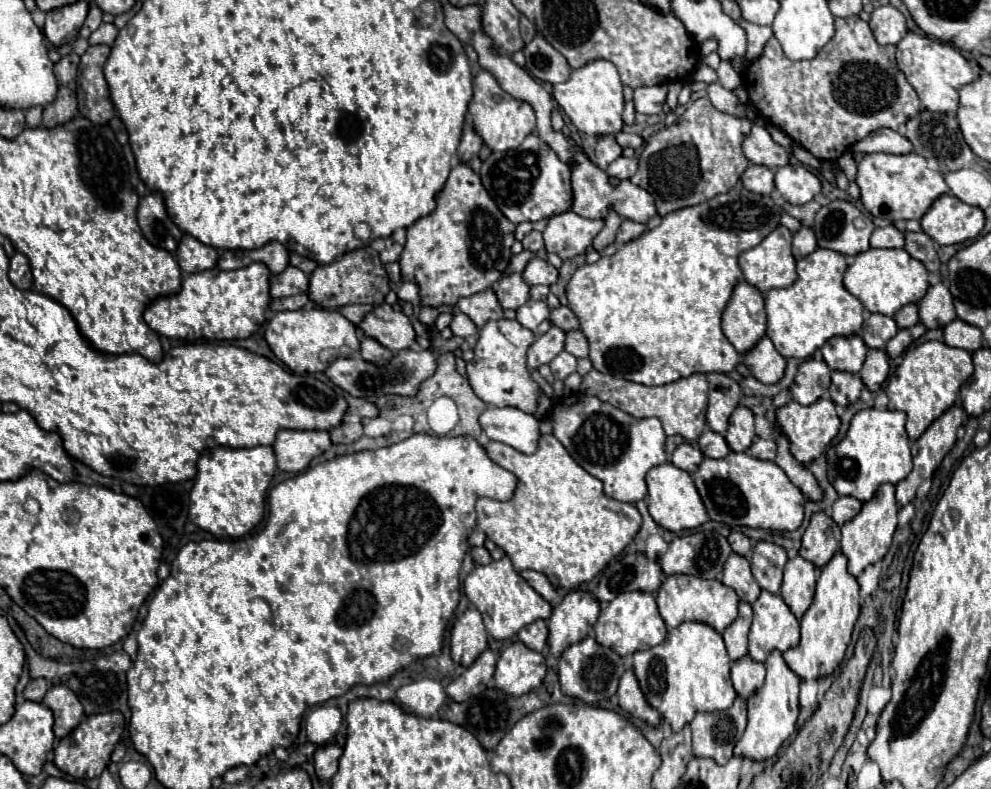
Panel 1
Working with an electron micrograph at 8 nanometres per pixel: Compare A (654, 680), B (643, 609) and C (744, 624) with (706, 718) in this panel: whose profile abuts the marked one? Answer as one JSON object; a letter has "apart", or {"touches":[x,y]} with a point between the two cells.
{"A":{"touches":[714,711]},"B":"apart","C":"apart"}

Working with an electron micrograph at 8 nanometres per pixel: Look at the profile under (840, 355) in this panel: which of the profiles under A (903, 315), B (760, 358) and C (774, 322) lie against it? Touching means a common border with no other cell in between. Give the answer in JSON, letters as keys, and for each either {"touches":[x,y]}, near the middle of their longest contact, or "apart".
{"A":"apart","B":"apart","C":{"touches":[838,335]}}

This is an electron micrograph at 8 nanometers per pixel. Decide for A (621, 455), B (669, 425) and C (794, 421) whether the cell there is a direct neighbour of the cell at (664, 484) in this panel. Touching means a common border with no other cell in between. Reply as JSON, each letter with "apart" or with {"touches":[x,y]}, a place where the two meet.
{"A":{"touches":[646,474]},"B":"apart","C":"apart"}

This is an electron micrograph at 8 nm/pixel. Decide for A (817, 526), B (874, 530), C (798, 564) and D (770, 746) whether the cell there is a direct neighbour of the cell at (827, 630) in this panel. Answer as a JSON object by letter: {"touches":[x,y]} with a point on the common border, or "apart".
{"A":{"touches":[828,560]},"B":{"touches":[847,564]},"C":{"touches":[813,595]},"D":{"touches":[789,667]}}

